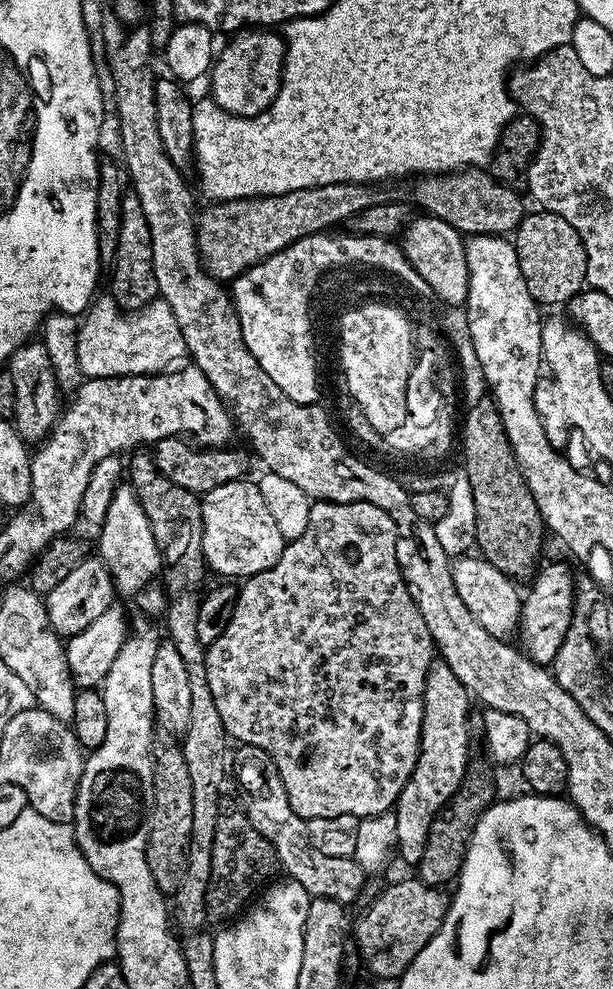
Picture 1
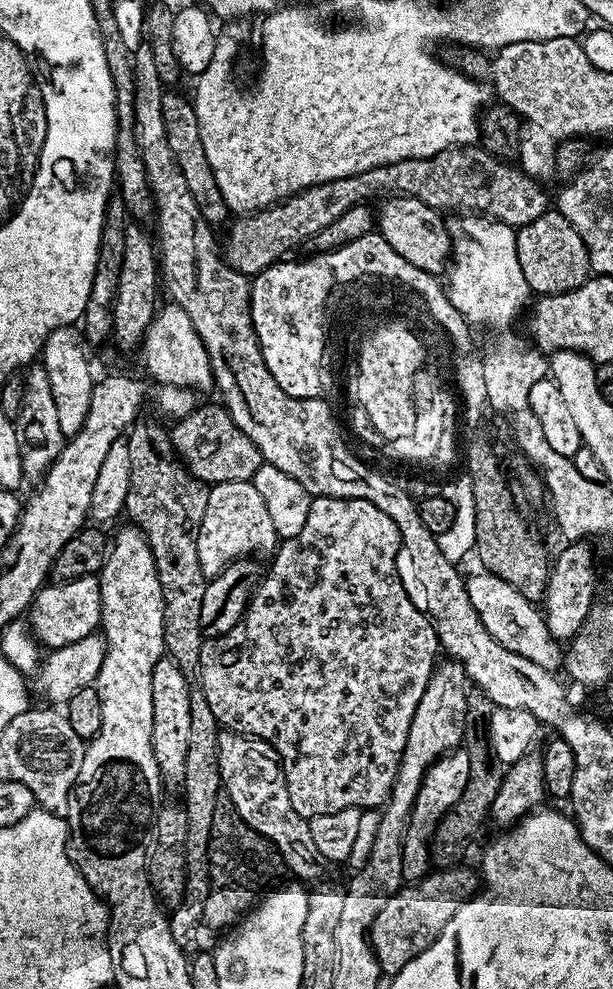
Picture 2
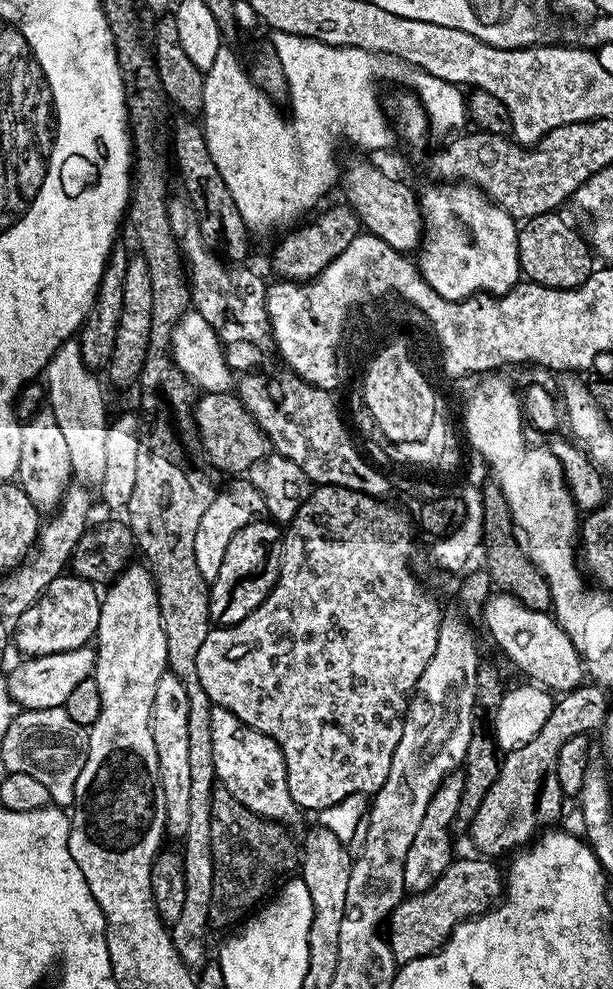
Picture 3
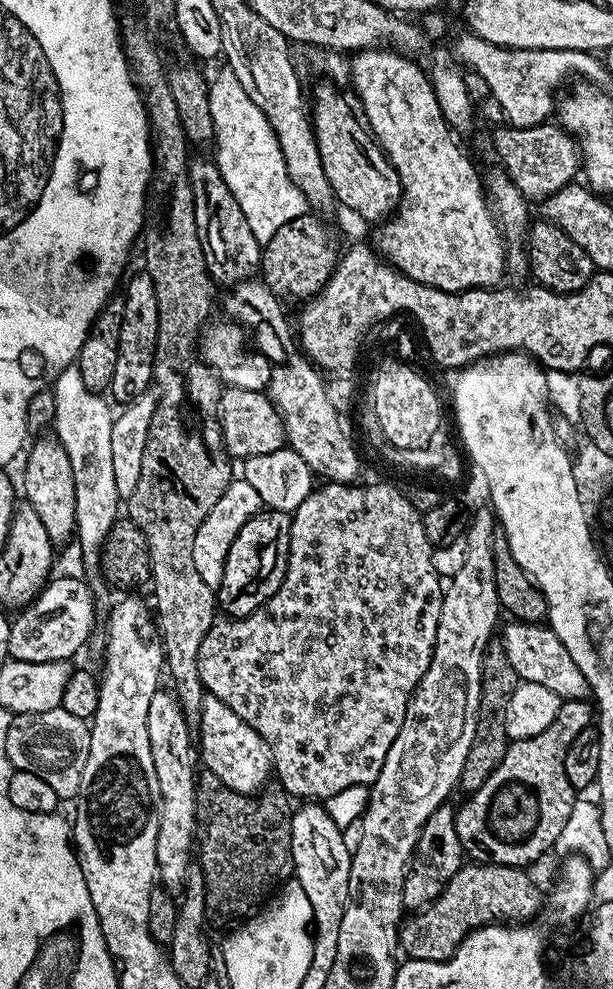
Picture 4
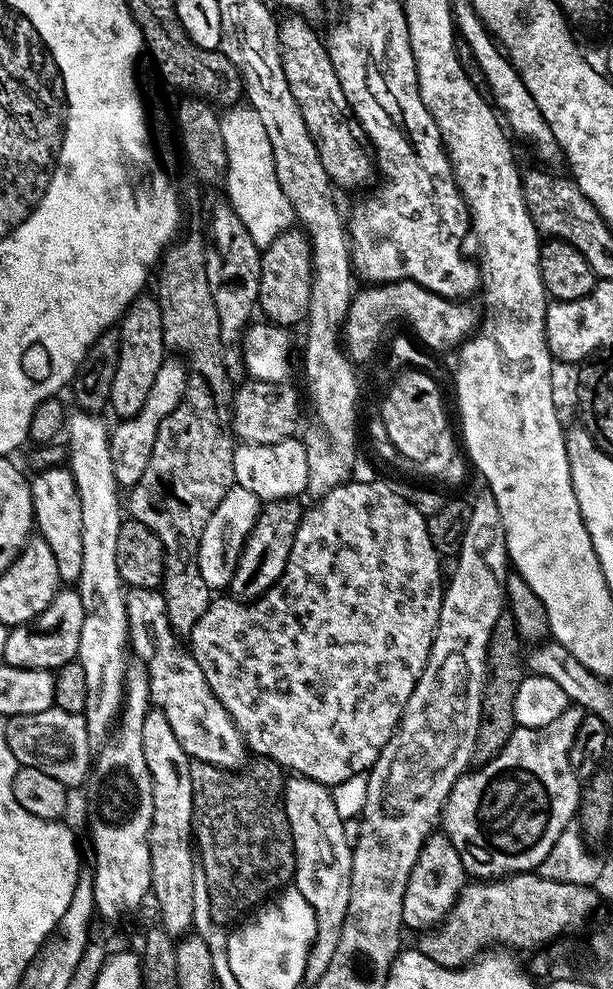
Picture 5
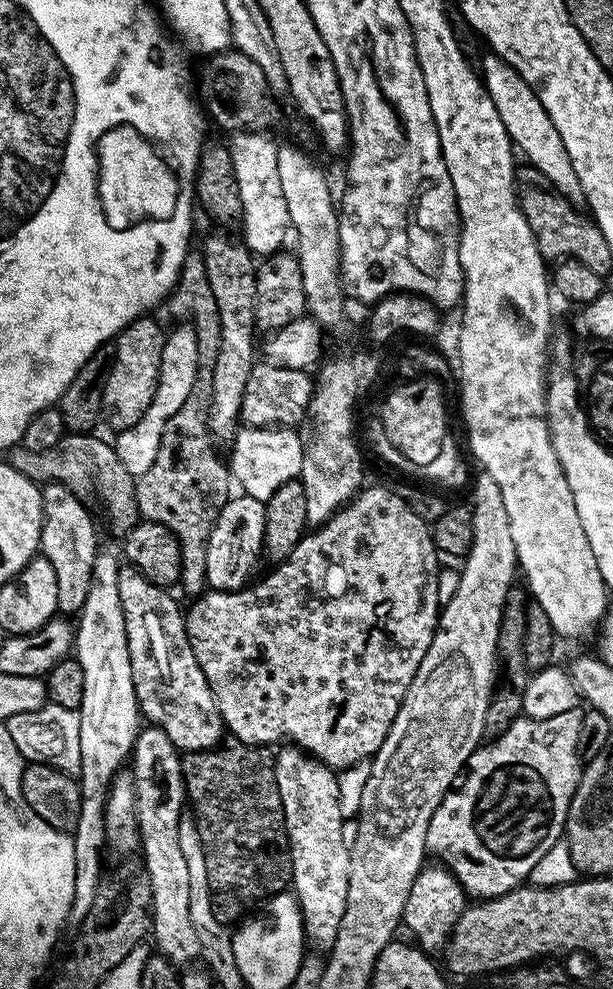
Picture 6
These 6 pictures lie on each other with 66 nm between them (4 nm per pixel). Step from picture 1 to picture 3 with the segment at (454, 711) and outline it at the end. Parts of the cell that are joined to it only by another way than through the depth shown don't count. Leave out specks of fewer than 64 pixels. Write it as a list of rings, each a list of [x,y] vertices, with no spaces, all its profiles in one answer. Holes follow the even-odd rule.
[[[463,771],[451,772],[438,786],[430,806],[426,806],[426,814],[423,815],[422,822],[418,826],[418,834],[414,834],[414,842],[410,842],[410,850],[406,850],[404,869],[402,870],[405,893],[415,894],[430,890],[430,886],[434,886],[434,882],[438,882],[441,874],[452,865],[454,859],[452,836],[454,837],[456,815],[458,806],[462,802],[463,793]]]

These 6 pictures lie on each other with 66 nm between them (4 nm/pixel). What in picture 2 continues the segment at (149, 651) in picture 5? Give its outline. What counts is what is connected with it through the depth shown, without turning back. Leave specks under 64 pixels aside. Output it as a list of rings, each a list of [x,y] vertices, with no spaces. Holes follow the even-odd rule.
[[[221,731],[218,738],[218,770],[223,795],[231,800],[247,825],[275,845],[287,871],[289,868],[301,881],[320,877],[328,867],[328,861],[318,854],[307,817],[291,805],[285,772],[280,767],[280,756],[274,746],[256,736]]]

